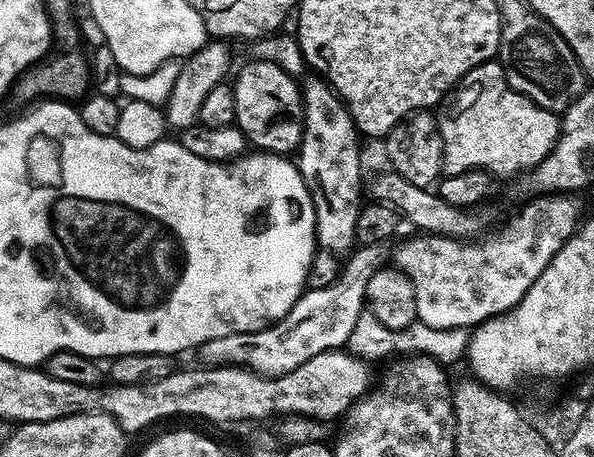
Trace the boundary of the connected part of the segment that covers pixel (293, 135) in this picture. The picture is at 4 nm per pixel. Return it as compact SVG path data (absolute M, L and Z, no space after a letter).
M253 58L240 72L237 70L236 83L232 87L236 106L235 126L244 132L244 138L253 148L271 151L273 155L291 156L299 148L303 137L304 100L301 98L301 84L276 63Z

